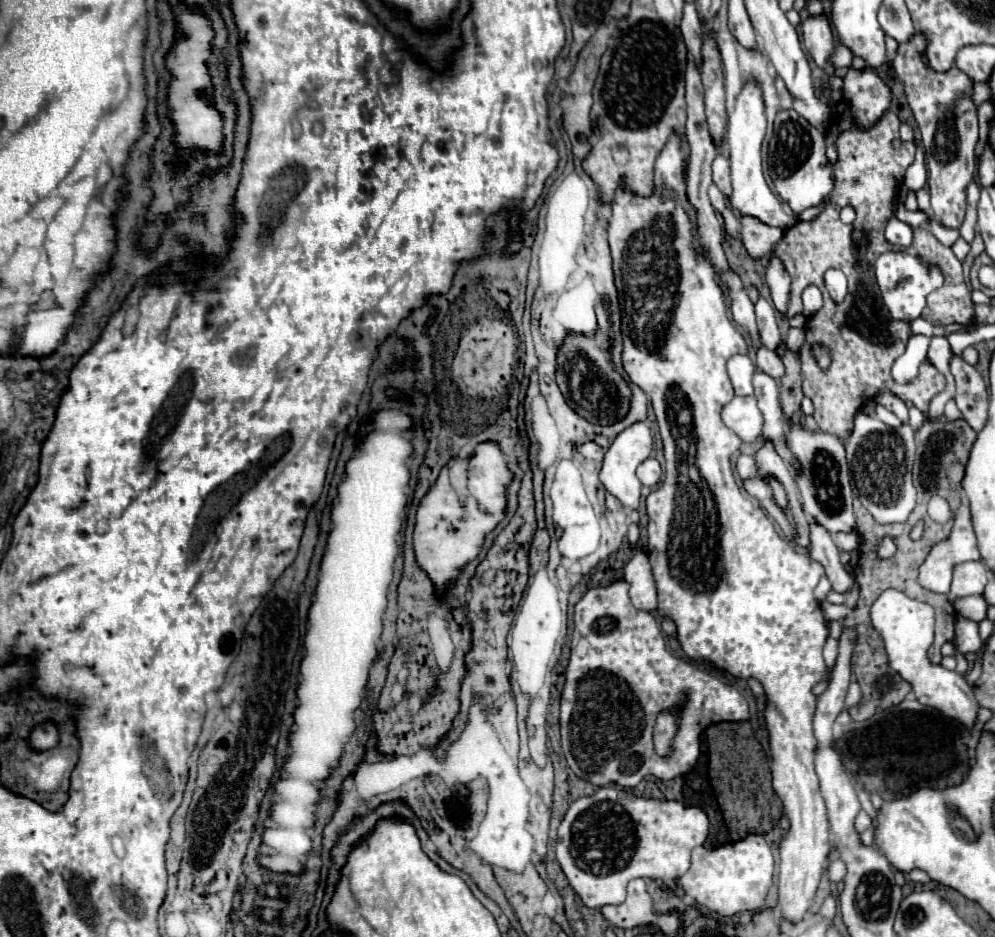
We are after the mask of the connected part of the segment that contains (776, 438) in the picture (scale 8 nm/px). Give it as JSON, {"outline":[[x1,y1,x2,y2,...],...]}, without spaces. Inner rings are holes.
{"outline":[[755,368,753,386,755,386,755,396,757,396,759,404,761,404,763,416,765,416,765,432,763,432,763,438,773,440,773,444,777,448,777,454,791,468,797,468,797,464,793,464,793,456,789,456,789,452,785,452,785,444,781,444,781,432,785,432,785,424,781,424,783,412,779,408,779,388,777,388,777,380,771,378,769,374,765,374,761,368]]}

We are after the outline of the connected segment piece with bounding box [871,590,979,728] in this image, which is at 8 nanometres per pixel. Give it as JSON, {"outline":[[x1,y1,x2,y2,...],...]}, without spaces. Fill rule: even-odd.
{"outline":[[885,590,871,606,871,622,885,642,889,668,895,670,903,680,907,680,913,686,917,700,925,706,937,708,945,716,955,718,967,728,971,728,979,710,979,704,973,696,973,688,967,684,963,674,947,670,941,664,933,664,927,656,927,650,933,642,933,622,935,622,933,606,913,600,899,590]]}

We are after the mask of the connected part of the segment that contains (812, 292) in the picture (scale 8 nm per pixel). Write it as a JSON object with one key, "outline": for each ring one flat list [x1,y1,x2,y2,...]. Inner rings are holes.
{"outline":[[807,286,803,292,803,304,805,304,805,316,815,314,823,306,822,293,815,286]]}

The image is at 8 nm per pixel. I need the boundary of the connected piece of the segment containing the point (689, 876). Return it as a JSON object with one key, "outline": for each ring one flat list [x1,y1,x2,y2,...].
{"outline":[[749,834,747,838,735,842,735,844,727,844,715,850,705,850,703,846,693,850,693,858,691,858,691,868,689,872,679,878,685,894,691,894,695,898,699,898,699,904,703,904,705,908,709,908,715,914,723,914,723,916,731,916,743,910,761,910,765,906,765,894,769,890,769,886,773,884,773,852,769,848,769,844,765,842,765,838,761,834]]}

